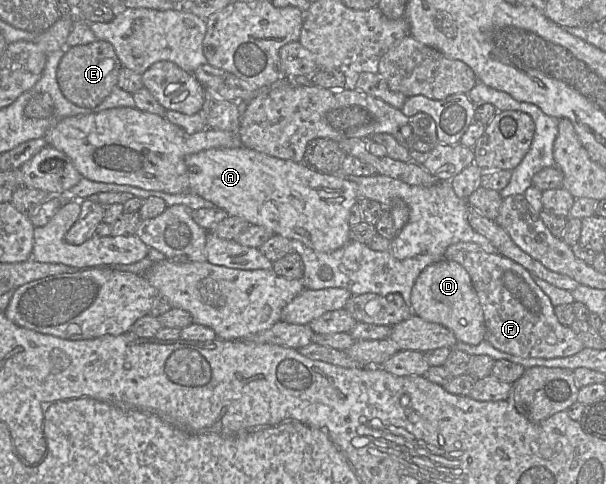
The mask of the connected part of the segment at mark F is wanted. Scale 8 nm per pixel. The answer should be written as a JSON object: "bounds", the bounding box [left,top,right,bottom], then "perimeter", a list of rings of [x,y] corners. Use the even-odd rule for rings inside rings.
{"bounds":[444,242,585,358],"perimeter":[[[458,242],[450,245],[444,259],[463,266],[470,275],[485,320],[485,340],[494,348],[524,358],[560,358],[585,348],[570,326],[558,320],[551,299],[522,265],[501,254],[485,252],[478,244]]]}

